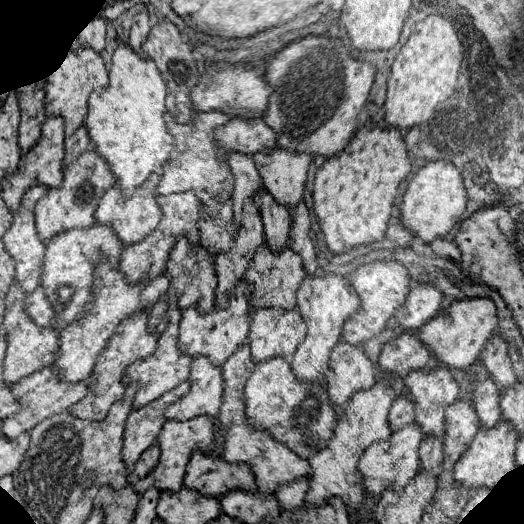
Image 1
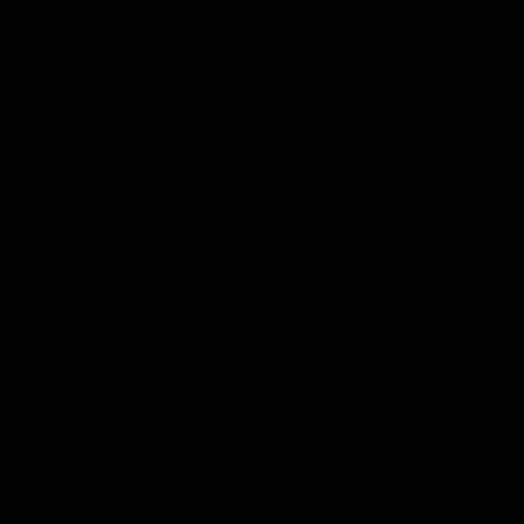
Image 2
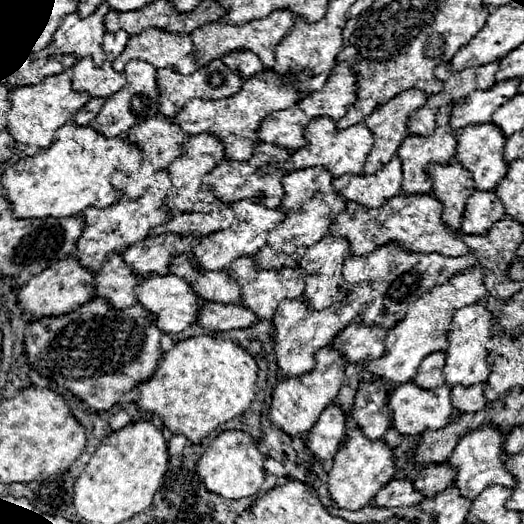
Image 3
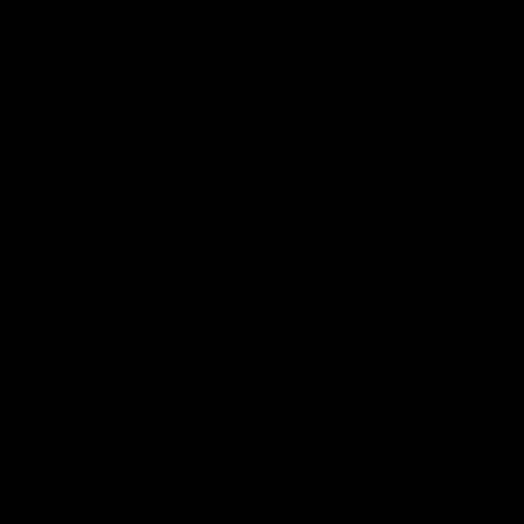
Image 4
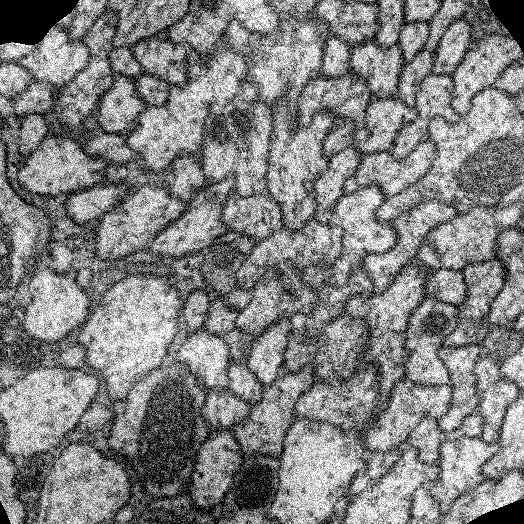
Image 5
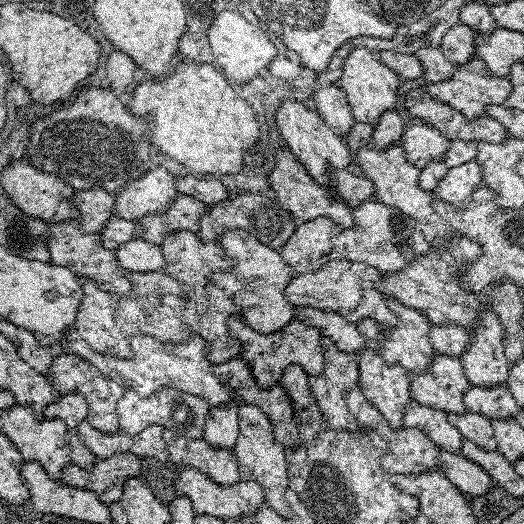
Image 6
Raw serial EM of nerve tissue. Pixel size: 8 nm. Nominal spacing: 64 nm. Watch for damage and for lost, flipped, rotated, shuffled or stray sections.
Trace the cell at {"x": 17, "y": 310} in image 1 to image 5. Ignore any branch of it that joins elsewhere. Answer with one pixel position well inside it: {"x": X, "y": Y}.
{"x": 482, "y": 281}

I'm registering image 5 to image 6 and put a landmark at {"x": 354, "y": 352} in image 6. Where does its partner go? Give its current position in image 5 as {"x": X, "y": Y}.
{"x": 352, "y": 163}

